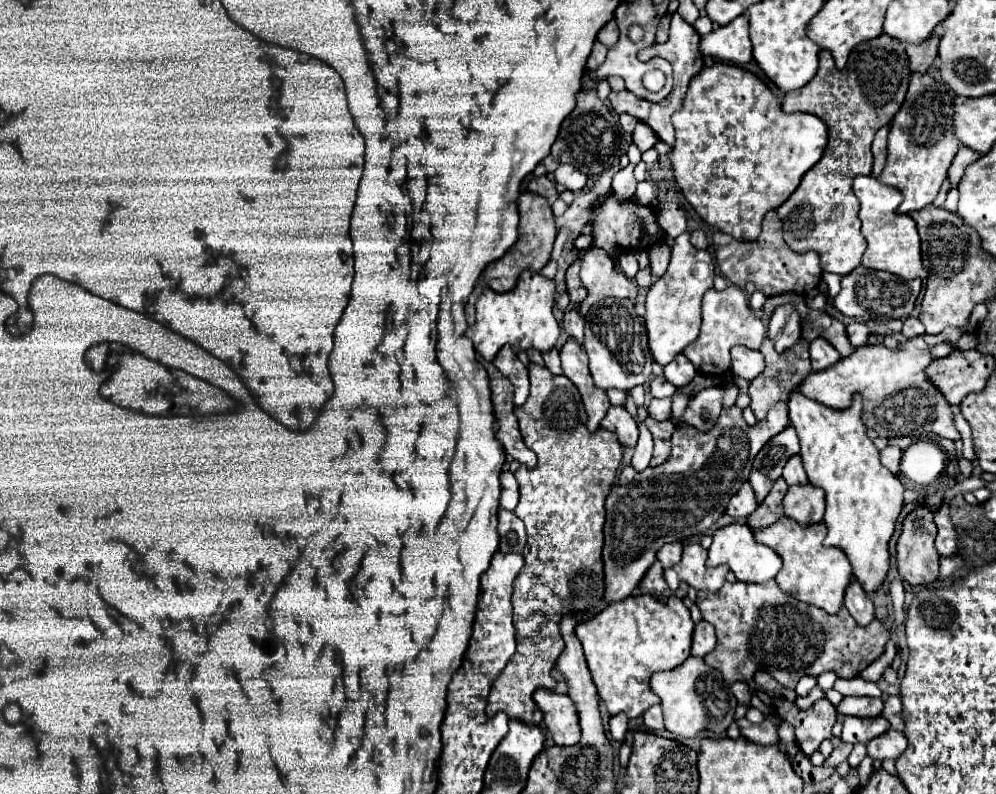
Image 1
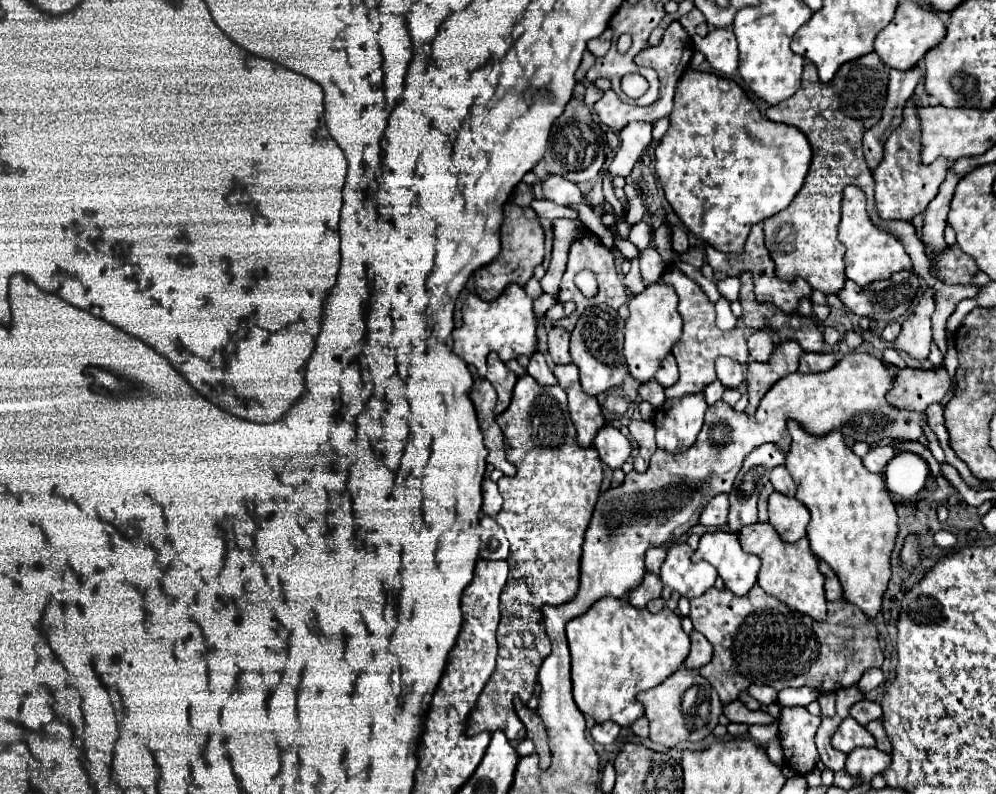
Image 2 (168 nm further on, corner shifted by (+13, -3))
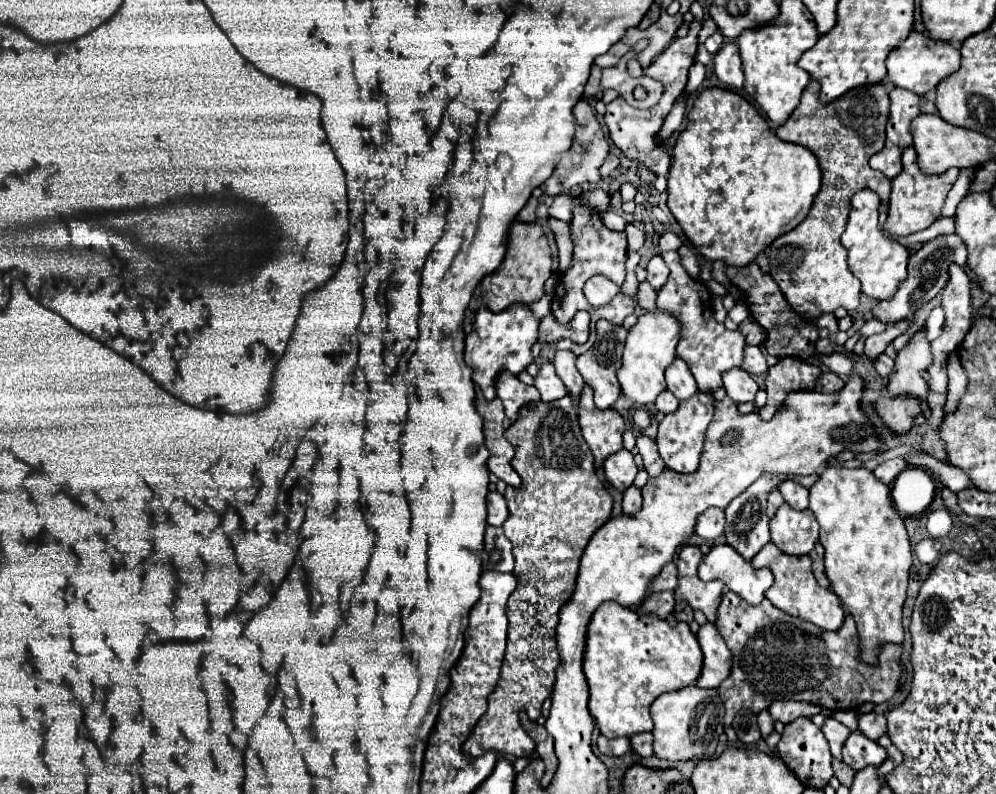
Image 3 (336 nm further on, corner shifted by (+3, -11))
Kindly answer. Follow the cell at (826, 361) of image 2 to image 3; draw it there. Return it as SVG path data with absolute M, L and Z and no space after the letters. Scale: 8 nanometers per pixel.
M823 372L821 376L819 376L819 380L817 380L817 390L823 390L823 392L835 392L835 390L839 390L843 386L843 382L841 382L841 378L835 374L835 372Z

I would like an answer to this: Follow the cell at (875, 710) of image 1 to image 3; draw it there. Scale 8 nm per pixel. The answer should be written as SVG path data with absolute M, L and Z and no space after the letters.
M877 712L861 714L859 716L859 730L867 738L877 740L879 736L883 736L887 732L887 718L885 718L885 714L877 714Z

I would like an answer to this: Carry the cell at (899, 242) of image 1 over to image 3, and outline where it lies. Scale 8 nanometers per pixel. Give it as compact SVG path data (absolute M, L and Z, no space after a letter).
M859 190L851 198L851 212L849 212L849 222L847 230L841 236L841 244L849 252L849 270L861 280L861 292L875 298L875 300L887 300L891 298L899 284L907 278L907 260L909 260L909 250L895 240L887 240L877 226L877 208L879 208L879 198L871 190Z

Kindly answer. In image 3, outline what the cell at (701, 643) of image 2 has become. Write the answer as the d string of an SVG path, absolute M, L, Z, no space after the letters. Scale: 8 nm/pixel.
M705 624L697 632L697 642L703 650L703 670L695 680L699 688L717 688L731 670L731 652L725 646L723 638L717 634L713 624Z

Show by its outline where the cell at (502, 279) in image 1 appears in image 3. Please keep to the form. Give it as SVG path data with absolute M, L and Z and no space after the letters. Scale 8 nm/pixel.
M513 222L509 230L509 242L507 242L507 254L501 262L501 266L485 276L481 280L483 290L483 302L491 312L501 312L509 304L523 302L531 304L537 302L543 296L543 284L553 274L551 272L551 250L547 244L547 236L543 234L543 228L539 224L527 224L527 222Z

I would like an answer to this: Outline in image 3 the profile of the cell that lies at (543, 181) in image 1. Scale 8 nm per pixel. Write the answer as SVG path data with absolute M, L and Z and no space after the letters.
M529 198L527 204L523 206L523 210L519 212L519 220L523 220L523 222L535 222L535 210L537 210L537 200Z

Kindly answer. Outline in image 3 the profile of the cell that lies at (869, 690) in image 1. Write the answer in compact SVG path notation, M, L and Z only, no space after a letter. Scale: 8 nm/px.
M831 716L825 720L825 724L823 724L821 730L823 730L823 734L825 734L825 738L827 738L829 746L831 746L833 758L841 760L841 746L847 740L847 736L851 734L851 730L847 726L843 726L841 722L837 722L835 718L831 718Z

